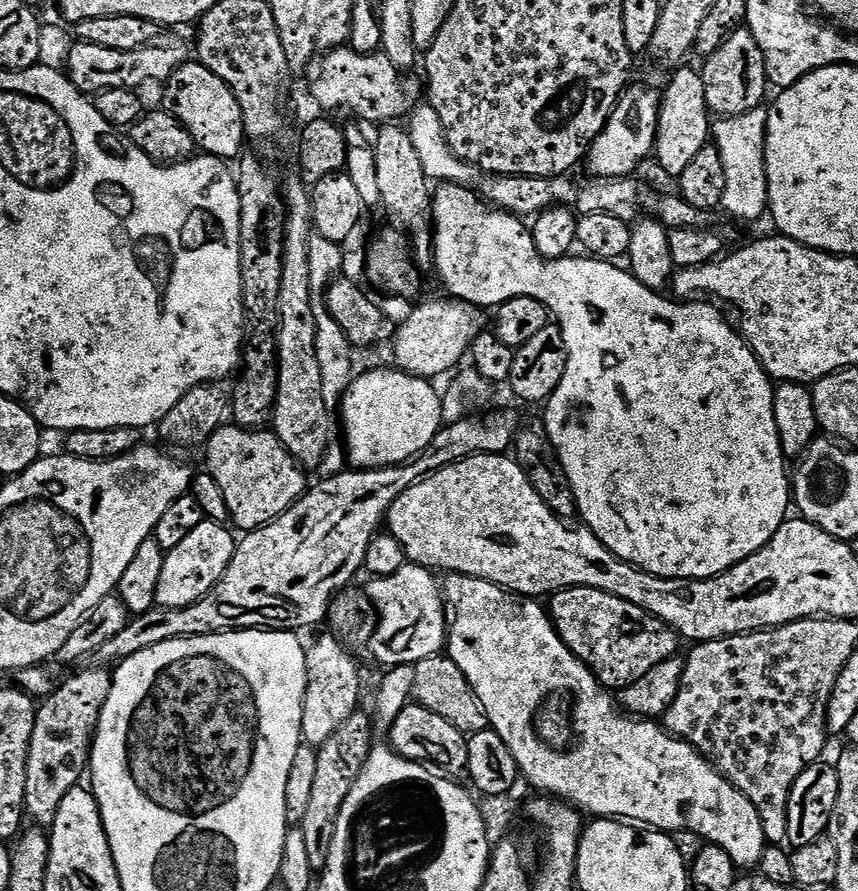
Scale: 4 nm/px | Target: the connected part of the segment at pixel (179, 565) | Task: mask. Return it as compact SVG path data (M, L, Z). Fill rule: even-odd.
M205 518L203 522L192 533L189 534L178 546L174 546L174 550L164 553L164 561L162 562L162 575L158 578L158 594L156 602L162 608L186 608L194 602L198 602L204 597L210 589L222 578L222 574L226 574L226 566L230 566L230 562L236 553L237 537L232 537L233 529L231 527L219 524L213 520Z

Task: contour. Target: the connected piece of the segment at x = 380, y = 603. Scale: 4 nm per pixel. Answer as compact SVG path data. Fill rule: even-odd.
M411 562L398 574L369 579L366 587L368 603L374 609L374 627L370 632L370 649L378 663L388 668L400 664L416 665L422 658L441 655L448 639L448 617L441 581L435 580L433 569Z

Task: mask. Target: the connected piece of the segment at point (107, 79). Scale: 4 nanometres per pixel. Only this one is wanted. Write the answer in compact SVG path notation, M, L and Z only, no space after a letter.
M76 40L70 50L70 58L66 75L68 80L77 90L85 94L95 94L105 92L111 88L134 88L143 89L143 84L148 84L151 80L160 80L159 82L167 82L170 74L174 74L174 70L178 70L183 64L189 63L190 48L184 44L156 44L157 42L149 42L138 50L109 50L106 46L94 46L85 40Z

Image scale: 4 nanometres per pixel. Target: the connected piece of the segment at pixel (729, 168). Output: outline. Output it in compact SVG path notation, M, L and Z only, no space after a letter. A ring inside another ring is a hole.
M763 107L746 114L717 119L712 126L710 136L722 154L722 170L726 170L726 194L722 208L740 220L756 220L768 212L768 183L764 161L767 129L768 114Z

